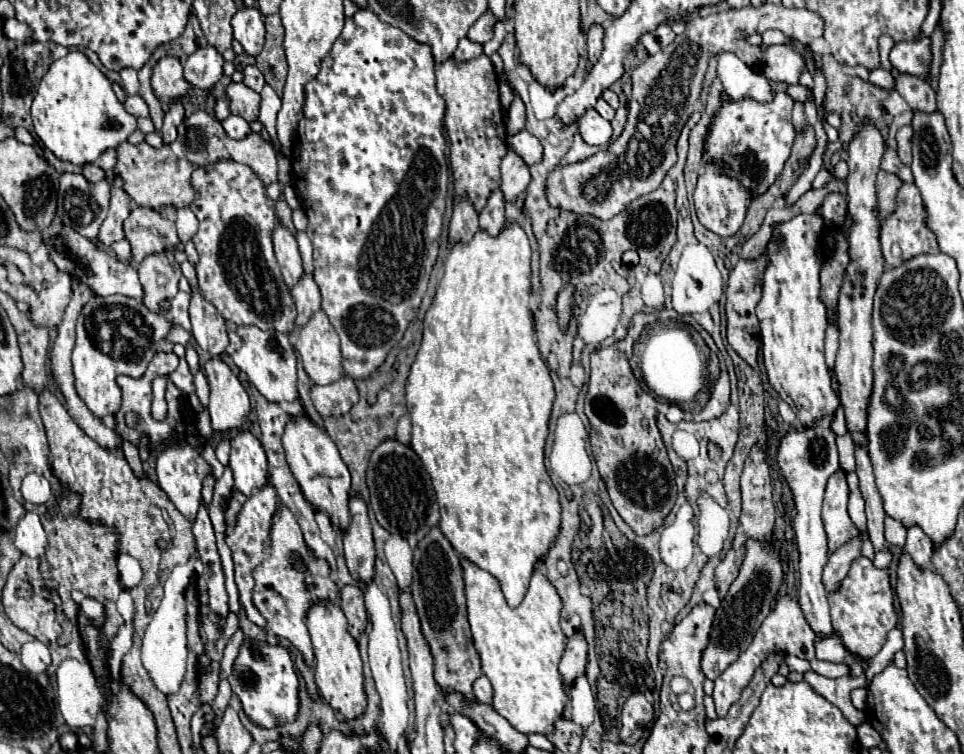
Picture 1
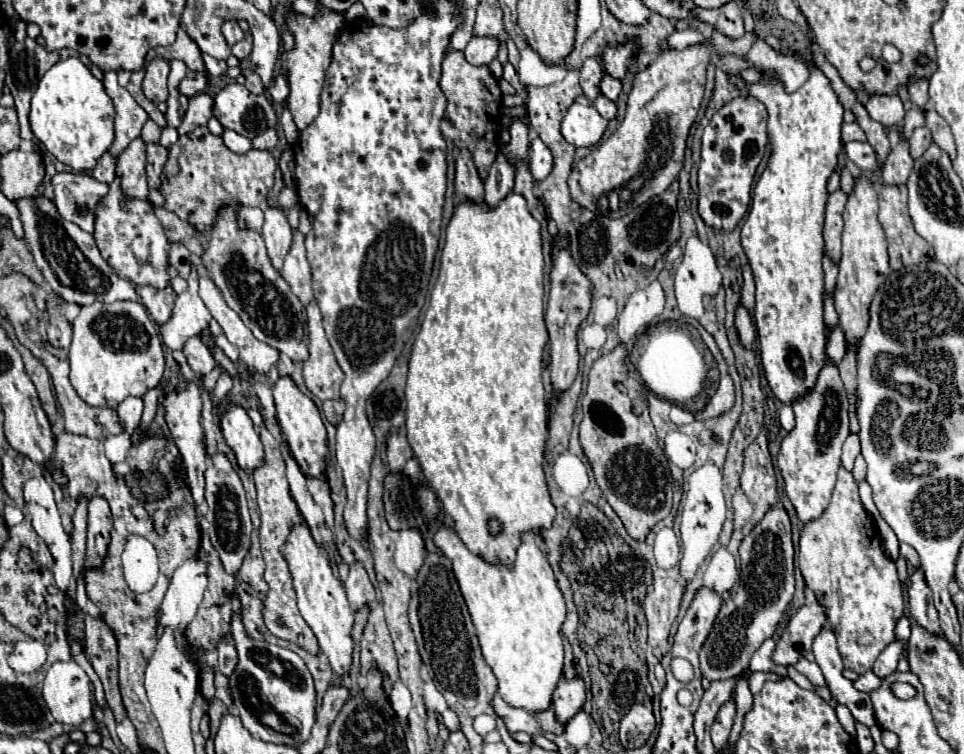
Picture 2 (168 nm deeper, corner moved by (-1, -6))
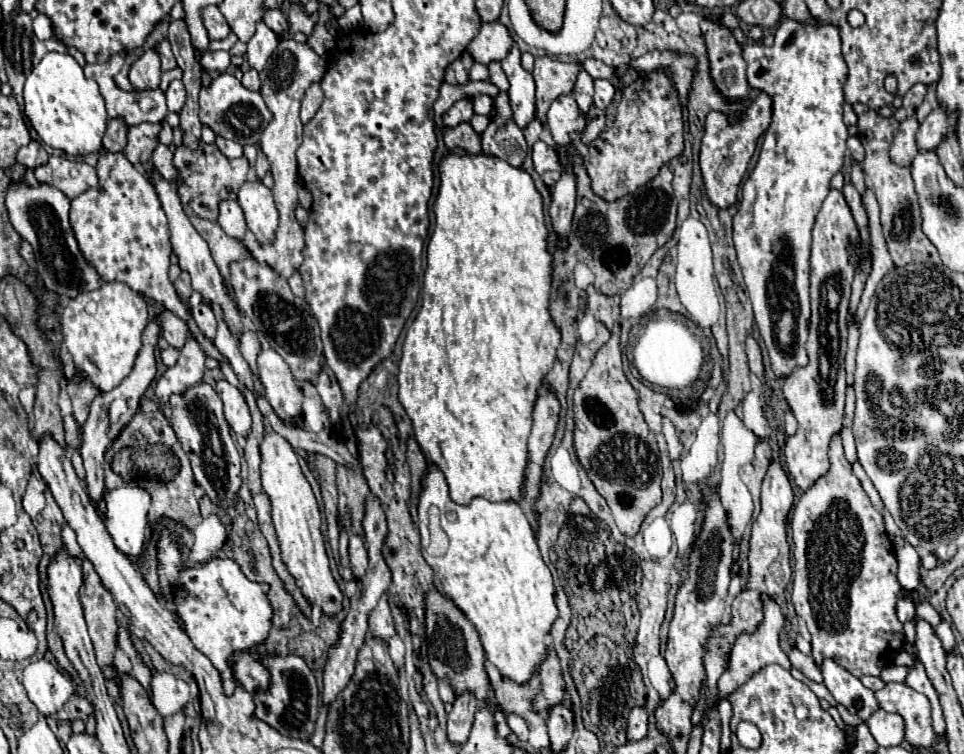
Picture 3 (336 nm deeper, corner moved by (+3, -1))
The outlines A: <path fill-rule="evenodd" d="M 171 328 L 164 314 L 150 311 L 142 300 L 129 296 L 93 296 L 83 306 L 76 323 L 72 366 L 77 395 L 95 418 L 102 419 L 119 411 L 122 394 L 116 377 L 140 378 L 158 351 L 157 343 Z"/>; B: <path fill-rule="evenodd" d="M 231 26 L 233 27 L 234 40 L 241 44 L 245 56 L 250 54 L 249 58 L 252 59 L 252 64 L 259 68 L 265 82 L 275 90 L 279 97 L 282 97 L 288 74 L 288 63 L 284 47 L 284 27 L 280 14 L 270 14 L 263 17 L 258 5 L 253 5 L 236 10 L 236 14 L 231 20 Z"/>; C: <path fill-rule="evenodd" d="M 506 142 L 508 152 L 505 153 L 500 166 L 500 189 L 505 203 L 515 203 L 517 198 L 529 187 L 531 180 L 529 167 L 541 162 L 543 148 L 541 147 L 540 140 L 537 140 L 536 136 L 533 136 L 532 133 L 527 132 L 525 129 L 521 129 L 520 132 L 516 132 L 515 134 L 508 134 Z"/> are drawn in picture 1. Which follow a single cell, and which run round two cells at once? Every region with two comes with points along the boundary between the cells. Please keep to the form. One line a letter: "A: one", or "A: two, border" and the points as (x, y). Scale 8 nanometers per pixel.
A: one
B: two, border (264, 17), (265, 34), (263, 47), (259, 53), (251, 58)
C: two, border (508, 149), (511, 148), (528, 167)

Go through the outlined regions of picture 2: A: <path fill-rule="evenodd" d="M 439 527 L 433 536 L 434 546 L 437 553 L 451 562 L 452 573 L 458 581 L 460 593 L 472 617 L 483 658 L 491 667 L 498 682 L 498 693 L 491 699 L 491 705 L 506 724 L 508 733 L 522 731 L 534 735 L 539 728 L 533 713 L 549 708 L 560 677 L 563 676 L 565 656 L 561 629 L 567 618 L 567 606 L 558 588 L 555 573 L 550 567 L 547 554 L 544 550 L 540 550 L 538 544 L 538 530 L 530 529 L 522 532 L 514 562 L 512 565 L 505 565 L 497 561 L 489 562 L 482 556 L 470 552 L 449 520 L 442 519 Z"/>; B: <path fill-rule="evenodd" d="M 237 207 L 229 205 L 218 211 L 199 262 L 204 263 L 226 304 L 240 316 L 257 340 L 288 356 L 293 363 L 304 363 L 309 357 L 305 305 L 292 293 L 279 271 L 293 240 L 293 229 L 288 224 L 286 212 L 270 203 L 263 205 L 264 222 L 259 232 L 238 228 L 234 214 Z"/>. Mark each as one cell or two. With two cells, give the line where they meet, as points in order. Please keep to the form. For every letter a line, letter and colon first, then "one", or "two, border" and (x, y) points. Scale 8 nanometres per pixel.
A: two, border (499, 692), (512, 705), (527, 709), (532, 713)
B: two, border (260, 232), (267, 256), (271, 264), (278, 270)

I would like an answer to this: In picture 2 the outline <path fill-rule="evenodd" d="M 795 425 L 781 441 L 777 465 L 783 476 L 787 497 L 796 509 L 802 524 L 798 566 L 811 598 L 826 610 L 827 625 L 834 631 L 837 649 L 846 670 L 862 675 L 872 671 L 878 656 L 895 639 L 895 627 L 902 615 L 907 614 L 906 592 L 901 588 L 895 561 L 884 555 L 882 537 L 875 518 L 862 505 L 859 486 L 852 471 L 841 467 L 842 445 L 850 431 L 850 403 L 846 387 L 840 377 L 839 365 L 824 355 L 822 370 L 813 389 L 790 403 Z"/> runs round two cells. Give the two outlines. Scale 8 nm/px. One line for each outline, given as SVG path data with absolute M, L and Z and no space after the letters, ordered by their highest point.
M824 355L822 370L813 389L790 403L795 425L781 441L777 465L783 476L787 497L796 509L801 524L820 517L828 507L841 467L842 445L850 431L850 403L840 377L839 365Z
M840 467L828 507L820 517L802 525L799 540L798 566L811 598L826 610L827 625L834 631L837 649L846 670L862 675L872 671L878 656L895 639L895 627L902 615L907 614L906 592L901 588L895 561L884 555L882 537L875 518L862 505L859 486L852 471Z

